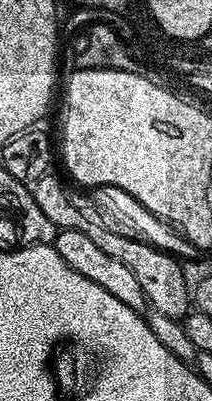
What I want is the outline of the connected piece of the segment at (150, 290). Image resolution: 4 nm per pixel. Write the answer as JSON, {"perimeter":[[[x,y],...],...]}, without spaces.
{"perimeter":[[[55,173],[43,175],[36,183],[30,184],[30,188],[33,201],[37,201],[41,213],[45,213],[45,217],[49,217],[49,221],[53,221],[53,225],[58,230],[77,229],[79,232],[87,234],[103,252],[109,253],[109,257],[117,257],[117,261],[123,262],[133,272],[133,277],[137,277],[152,310],[170,319],[178,320],[182,320],[183,316],[192,310],[193,295],[189,290],[189,279],[183,273],[183,263],[175,256],[160,251],[157,247],[151,247],[148,243],[142,243],[140,239],[124,233],[122,230],[114,231],[113,228],[98,223],[89,212],[82,211],[71,200],[70,193],[63,188],[62,181],[55,176]]]}

